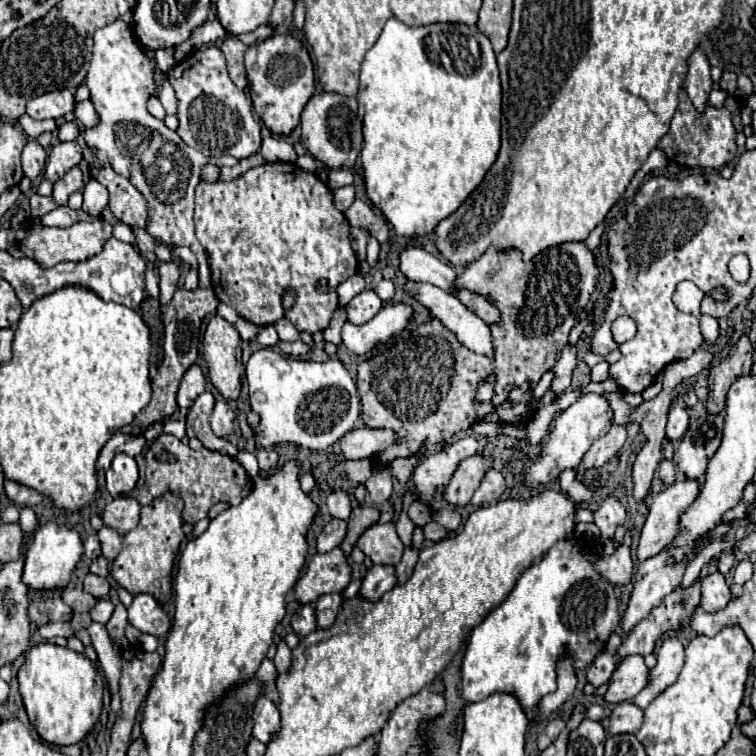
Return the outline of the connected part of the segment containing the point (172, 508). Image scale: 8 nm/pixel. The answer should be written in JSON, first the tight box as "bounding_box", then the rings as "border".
{"bounding_box":[111,493,183,603],"border":[[[165,493],[153,499],[149,505],[141,507],[139,525],[127,535],[123,535],[123,549],[113,561],[111,575],[131,595],[151,593],[159,603],[165,603],[171,597],[173,563],[183,539],[181,511],[183,511],[183,499],[175,493]]]}

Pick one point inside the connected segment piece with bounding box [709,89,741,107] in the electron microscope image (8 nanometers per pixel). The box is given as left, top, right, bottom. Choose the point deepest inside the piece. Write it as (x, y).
(717, 97)

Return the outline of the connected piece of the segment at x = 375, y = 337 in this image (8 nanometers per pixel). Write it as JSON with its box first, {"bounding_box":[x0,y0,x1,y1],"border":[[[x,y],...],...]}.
{"bounding_box":[341,305,413,355],"border":[[[387,305],[365,325],[353,325],[347,321],[341,329],[341,339],[351,353],[365,355],[377,343],[383,343],[393,333],[405,329],[411,315],[413,309],[407,305]]]}

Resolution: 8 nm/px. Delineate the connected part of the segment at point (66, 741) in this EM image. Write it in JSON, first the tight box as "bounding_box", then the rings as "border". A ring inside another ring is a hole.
{"bounding_box":[17,641,105,745],"border":[[[49,641],[37,643],[25,653],[17,679],[29,721],[41,739],[53,745],[73,745],[79,743],[99,721],[105,685],[103,677],[87,655]]]}

